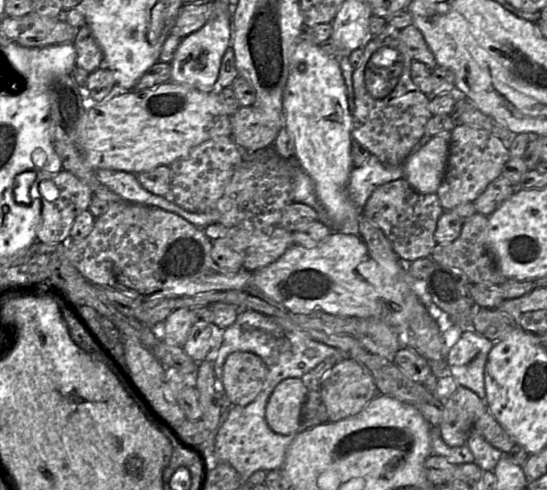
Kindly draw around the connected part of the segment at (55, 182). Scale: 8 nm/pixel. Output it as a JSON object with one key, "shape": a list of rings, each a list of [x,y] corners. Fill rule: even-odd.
{"shape":[[[66,170],[40,175],[37,189],[42,206],[36,241],[41,243],[67,242],[70,240],[70,230],[76,217],[88,210],[93,198],[91,189],[78,177]]]}

